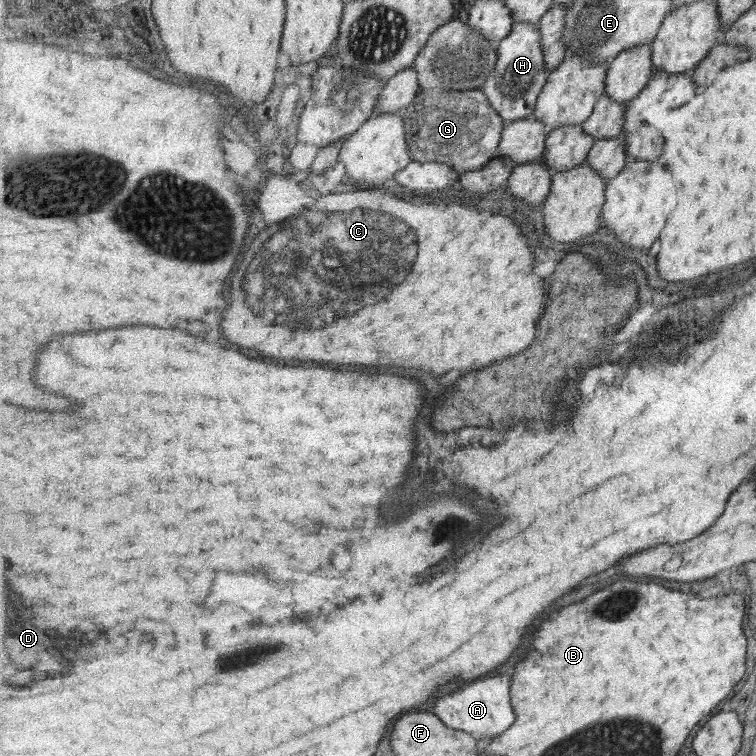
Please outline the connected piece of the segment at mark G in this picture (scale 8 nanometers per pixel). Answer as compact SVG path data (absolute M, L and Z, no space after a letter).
M483 89L468 91L422 90L415 102L402 111L408 122L408 137L416 160L451 164L460 175L481 170L499 155L506 121L491 104Z

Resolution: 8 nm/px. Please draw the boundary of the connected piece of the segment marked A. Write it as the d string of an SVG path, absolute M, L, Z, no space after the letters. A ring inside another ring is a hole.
M497 674L489 678L481 677L471 682L463 682L459 685L450 685L445 689L445 694L435 700L432 712L439 716L440 720L448 728L471 733L487 740L491 736L499 736L516 724L517 713L511 700L513 676Z

